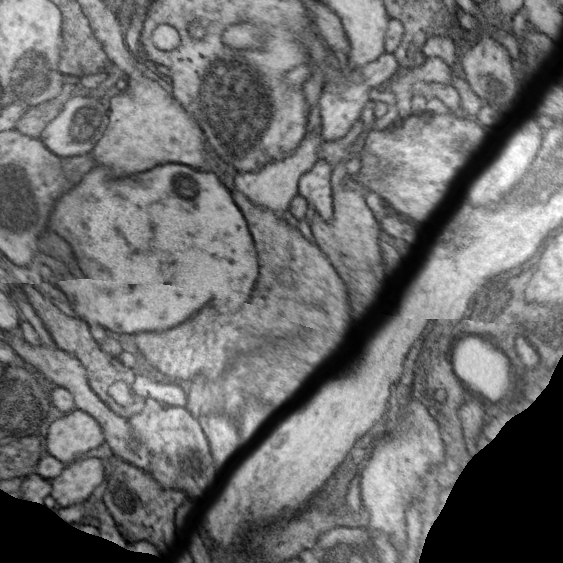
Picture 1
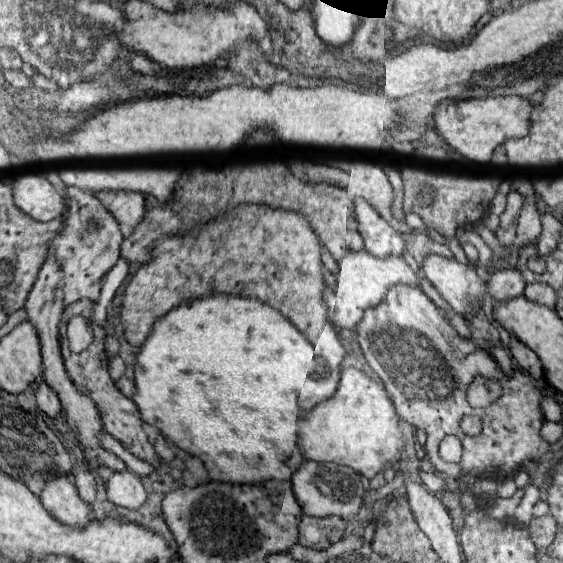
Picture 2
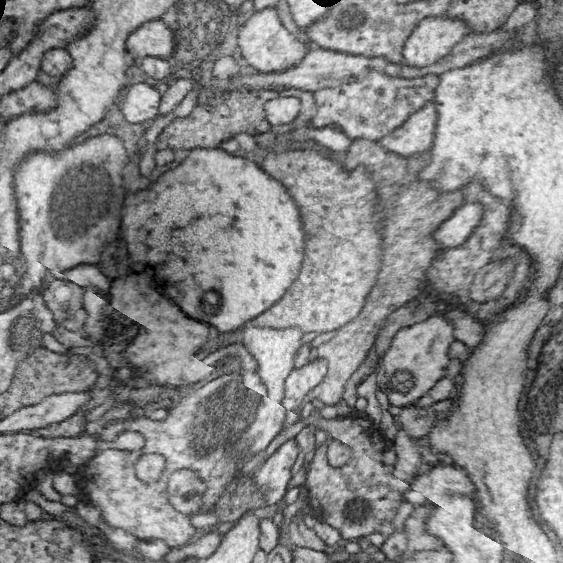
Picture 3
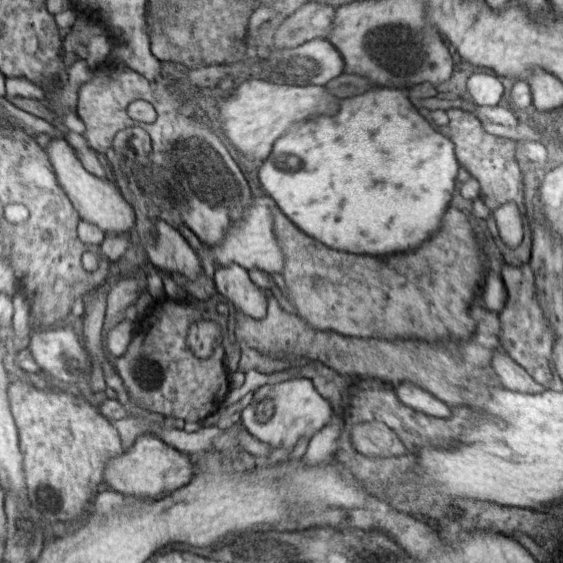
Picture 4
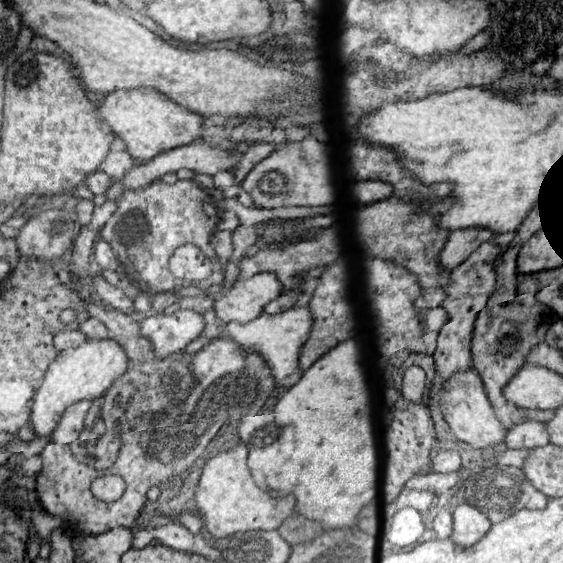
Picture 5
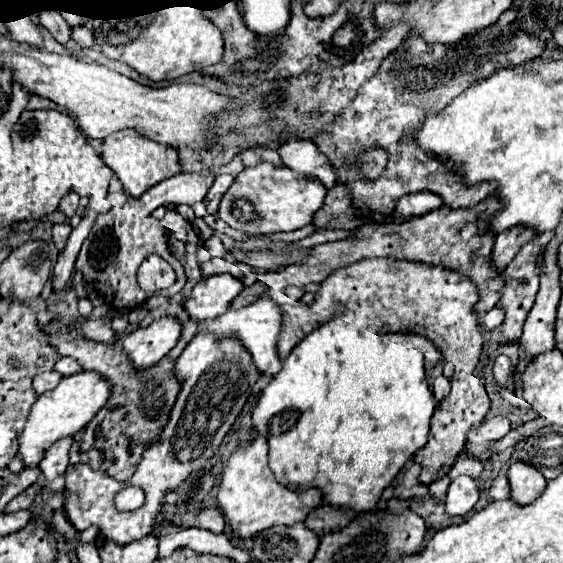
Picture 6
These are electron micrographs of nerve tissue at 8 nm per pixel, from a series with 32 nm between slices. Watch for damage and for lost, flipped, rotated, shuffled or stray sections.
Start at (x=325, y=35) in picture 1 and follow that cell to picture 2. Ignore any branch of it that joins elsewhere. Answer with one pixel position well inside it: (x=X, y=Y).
(x=528, y=361)

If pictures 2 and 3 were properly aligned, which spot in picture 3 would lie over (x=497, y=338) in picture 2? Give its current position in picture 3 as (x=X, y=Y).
(x=230, y=516)

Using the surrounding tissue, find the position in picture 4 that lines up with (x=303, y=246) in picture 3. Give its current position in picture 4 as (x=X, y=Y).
(x=366, y=252)

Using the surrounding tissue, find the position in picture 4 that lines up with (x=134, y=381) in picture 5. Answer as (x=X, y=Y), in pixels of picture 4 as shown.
(x=140, y=196)

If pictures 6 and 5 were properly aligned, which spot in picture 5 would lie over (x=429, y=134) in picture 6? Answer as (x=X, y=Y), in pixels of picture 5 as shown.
(x=389, y=128)

